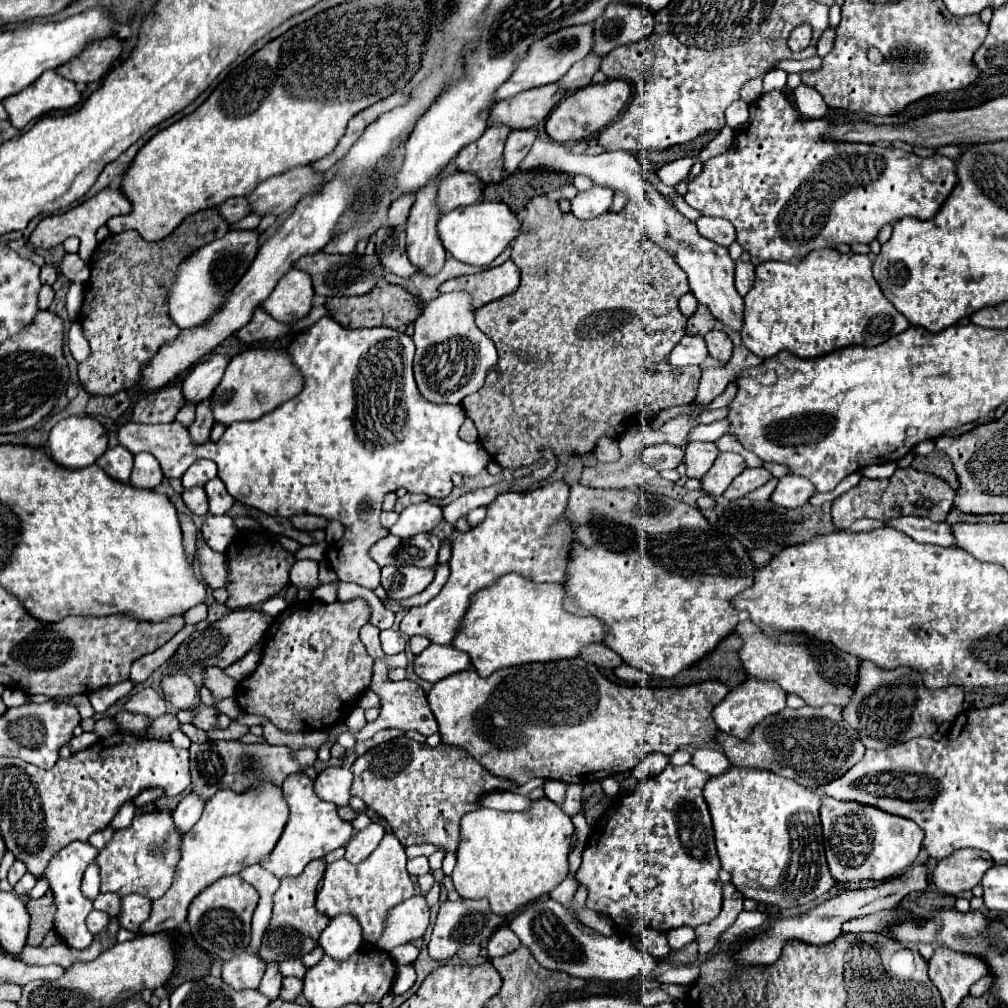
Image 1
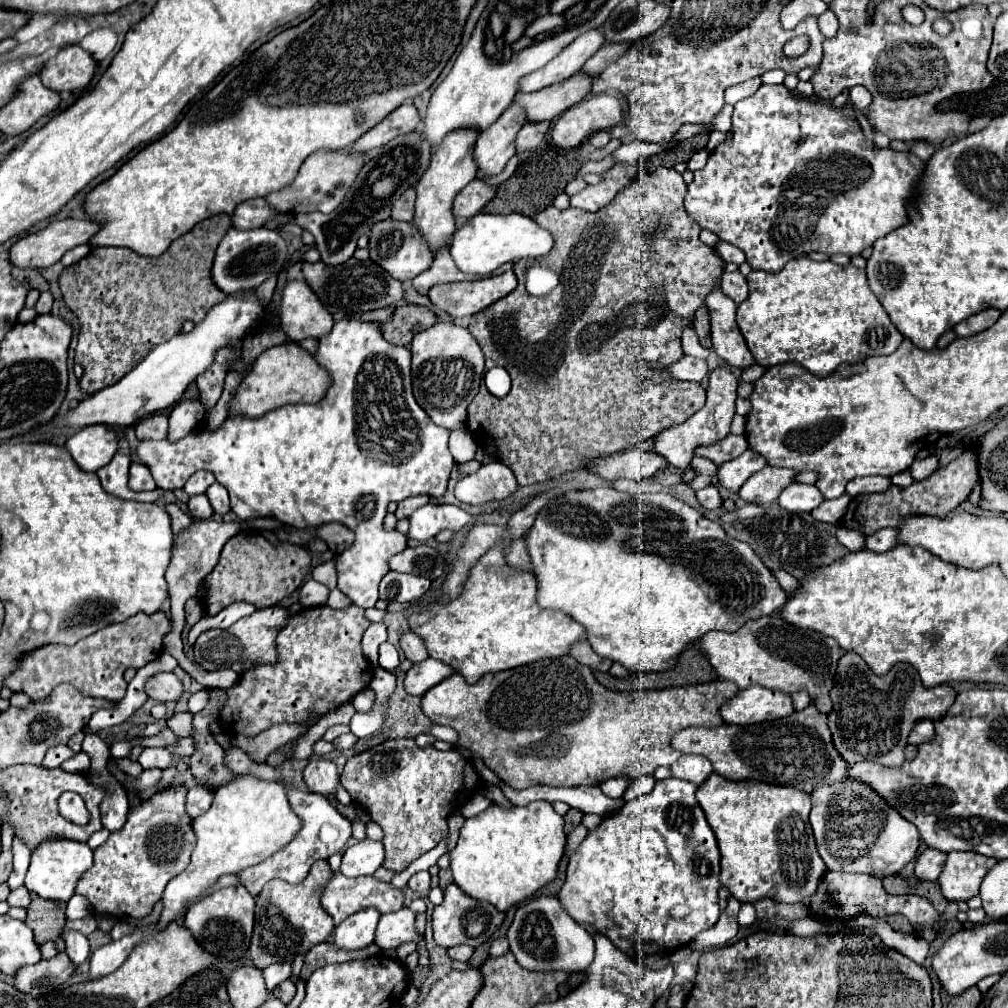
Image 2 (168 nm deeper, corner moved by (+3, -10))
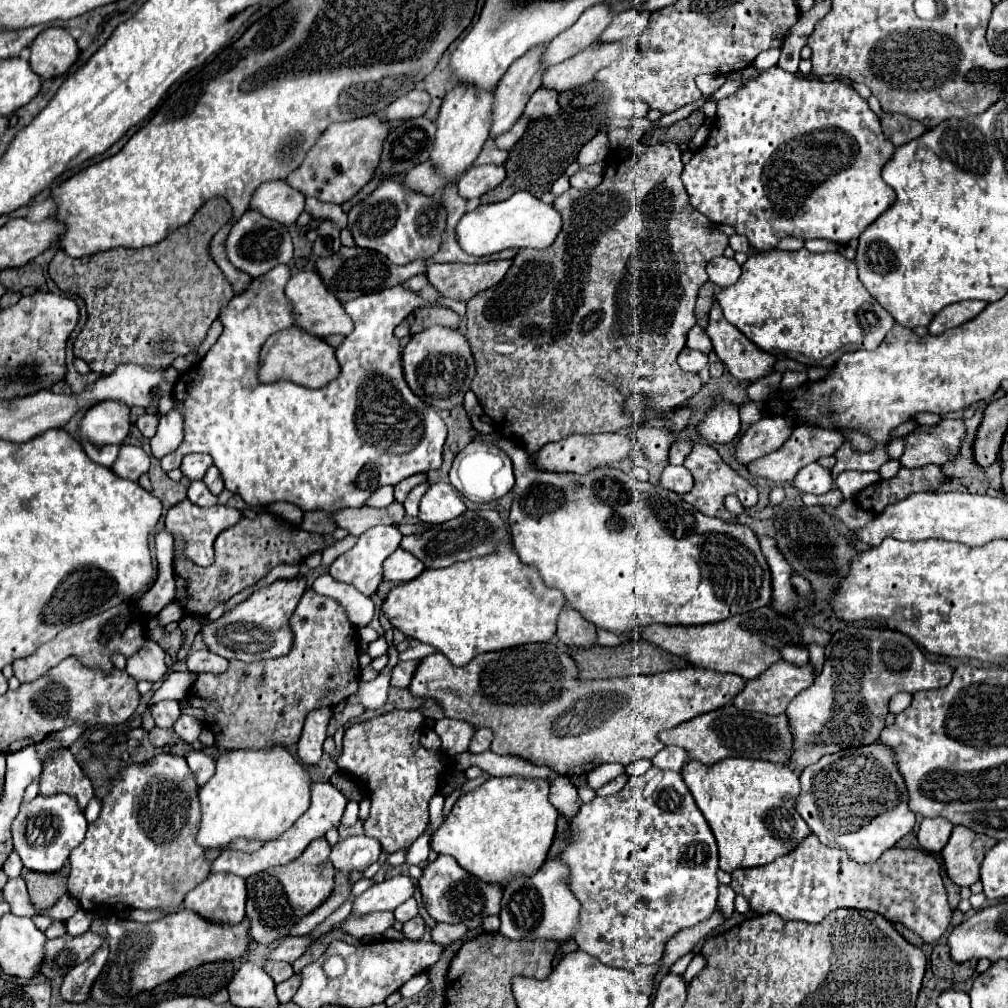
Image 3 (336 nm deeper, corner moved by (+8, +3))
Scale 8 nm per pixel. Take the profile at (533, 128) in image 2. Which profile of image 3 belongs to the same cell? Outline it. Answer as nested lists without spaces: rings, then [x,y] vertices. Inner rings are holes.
[[[546,88],[536,90],[530,98],[530,102],[526,104],[524,116],[528,120],[534,120],[534,118],[552,118],[552,114],[560,114],[560,106],[558,106],[556,98],[558,98],[558,94],[554,90],[546,90]]]

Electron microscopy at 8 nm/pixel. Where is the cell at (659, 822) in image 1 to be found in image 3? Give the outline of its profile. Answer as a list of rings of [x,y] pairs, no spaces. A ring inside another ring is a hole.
[[[650,768],[642,776],[630,776],[628,784],[618,794],[608,796],[608,798],[596,796],[592,802],[584,804],[578,810],[578,814],[574,816],[572,826],[574,826],[574,832],[572,832],[570,844],[560,854],[560,858],[570,870],[570,878],[568,878],[570,890],[582,904],[582,908],[580,908],[580,928],[578,928],[574,940],[578,942],[580,950],[586,950],[588,954],[596,956],[602,964],[616,966],[616,968],[626,968],[626,970],[634,970],[634,968],[638,968],[642,964],[656,964],[662,958],[662,948],[664,948],[668,938],[672,938],[682,928],[688,928],[688,926],[694,926],[694,924],[700,924],[700,922],[708,920],[714,914],[716,898],[718,898],[718,880],[716,880],[718,850],[716,850],[716,840],[714,840],[714,834],[712,834],[704,814],[698,810],[688,786],[684,784],[680,772]]]

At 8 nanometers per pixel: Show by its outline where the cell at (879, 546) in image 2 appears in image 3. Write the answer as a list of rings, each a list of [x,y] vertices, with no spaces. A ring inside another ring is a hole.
[[[844,500],[838,508],[826,508],[826,512],[830,512],[836,518],[840,518],[852,532],[858,532],[862,526],[866,526],[874,518],[872,512],[856,508],[852,500]]]

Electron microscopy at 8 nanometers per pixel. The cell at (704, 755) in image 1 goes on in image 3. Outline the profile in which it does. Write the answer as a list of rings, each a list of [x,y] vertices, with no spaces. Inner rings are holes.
[[[664,746],[654,758],[652,764],[662,770],[680,772],[682,766],[688,762],[688,750],[680,750],[678,746]]]

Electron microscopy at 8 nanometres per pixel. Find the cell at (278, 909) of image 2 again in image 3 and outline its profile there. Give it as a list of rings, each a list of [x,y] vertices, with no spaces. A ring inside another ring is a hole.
[[[326,838],[312,840],[310,846],[286,866],[268,868],[260,874],[248,878],[248,902],[246,918],[250,920],[250,938],[258,944],[272,944],[278,938],[290,934],[292,926],[302,920],[302,916],[314,912],[332,892],[334,866],[330,862],[330,846]]]

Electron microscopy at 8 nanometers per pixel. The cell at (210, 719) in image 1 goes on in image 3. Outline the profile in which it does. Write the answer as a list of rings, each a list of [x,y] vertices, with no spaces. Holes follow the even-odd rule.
[[[164,700],[152,704],[152,718],[158,728],[172,728],[176,718],[180,718],[182,710],[176,700]]]

